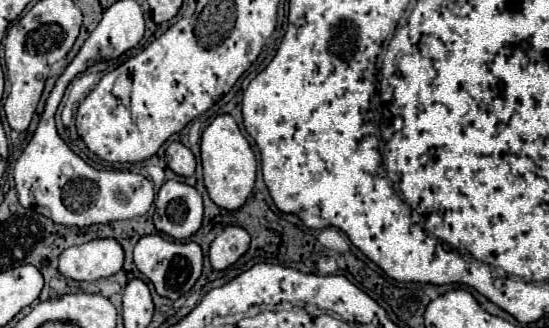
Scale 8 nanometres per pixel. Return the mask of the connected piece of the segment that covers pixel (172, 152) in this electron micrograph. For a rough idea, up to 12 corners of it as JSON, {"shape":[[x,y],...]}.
{"shape":[[181,142],[167,146],[165,162],[179,176],[195,174],[195,156]]}

